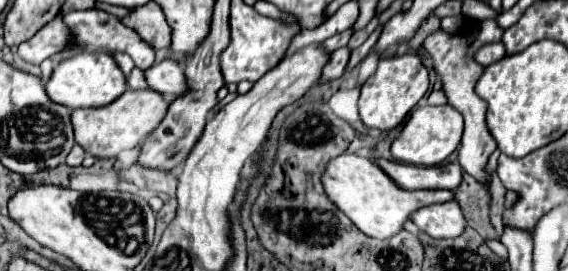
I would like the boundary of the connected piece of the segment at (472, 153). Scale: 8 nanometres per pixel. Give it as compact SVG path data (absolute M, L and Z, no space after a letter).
M485 19L483 25L481 25L481 31L477 33L477 41L473 41L473 45L467 45L467 39L465 35L455 35L455 37L449 37L447 33L443 31L437 31L433 33L431 37L427 37L425 41L425 51L431 53L433 57L433 63L437 67L437 75L439 79L443 81L443 91L449 99L449 103L463 115L465 119L465 131L463 131L463 141L461 141L461 147L459 147L459 163L463 167L463 171L467 171L471 177L479 179L479 183L483 183L485 187L489 187L489 173L487 173L487 161L489 161L489 155L497 149L497 143L495 139L491 137L489 129L487 129L487 123L485 123L485 113L487 113L487 105L477 97L477 93L473 91L477 79L481 77L483 73L483 67L479 63L475 63L473 59L473 53L485 45L485 43L493 43L493 41L501 41L501 35L503 35L503 29L493 21L493 19Z

